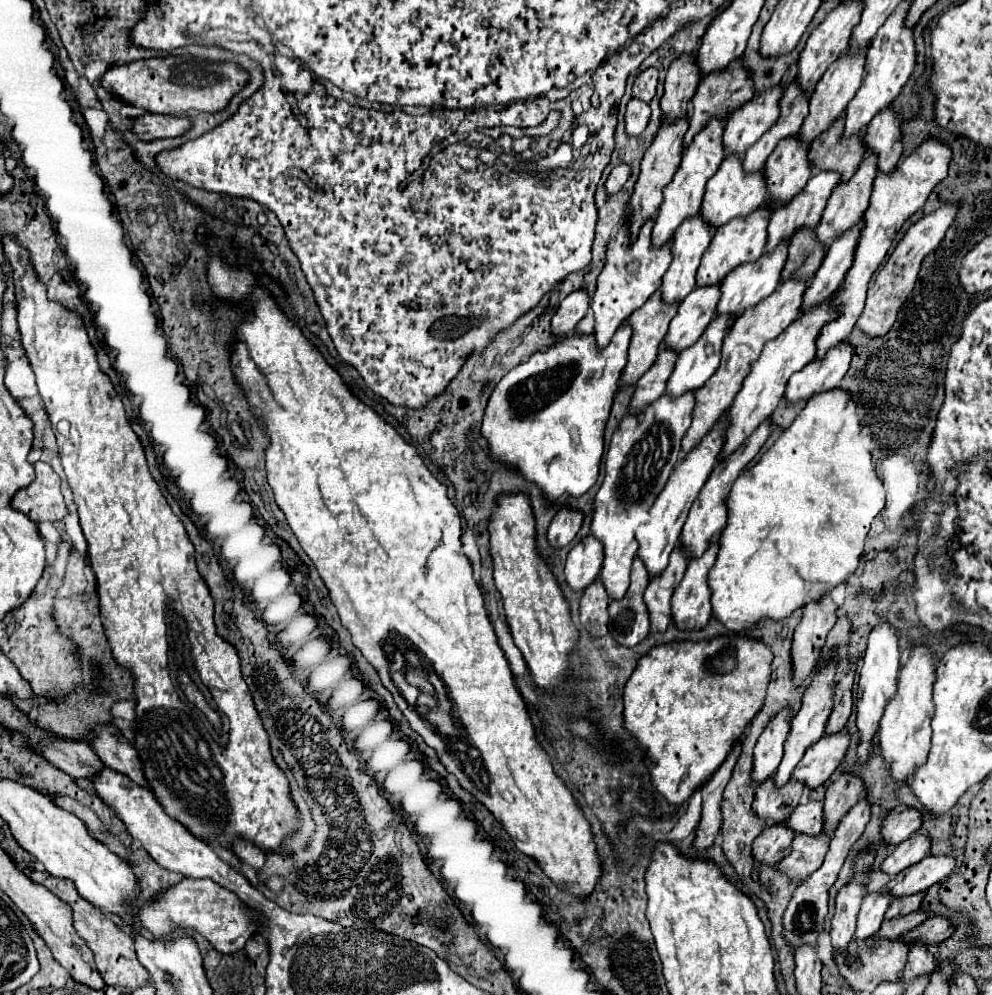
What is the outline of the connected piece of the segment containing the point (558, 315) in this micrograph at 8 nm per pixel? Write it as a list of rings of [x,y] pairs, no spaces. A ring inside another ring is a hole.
[[[586,291],[570,293],[558,307],[552,317],[552,337],[566,337],[566,333],[574,331],[576,323],[588,313],[590,299]]]

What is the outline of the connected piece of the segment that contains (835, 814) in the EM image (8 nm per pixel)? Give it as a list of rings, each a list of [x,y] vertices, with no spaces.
[[[852,773],[840,775],[830,787],[826,789],[826,799],[824,799],[824,835],[830,835],[840,821],[846,817],[846,813],[858,803],[858,799],[864,795],[864,783],[860,777]]]

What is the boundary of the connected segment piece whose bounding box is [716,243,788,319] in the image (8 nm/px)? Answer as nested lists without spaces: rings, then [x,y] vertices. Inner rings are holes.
[[[780,245],[774,253],[770,253],[770,257],[762,255],[762,259],[754,261],[754,263],[746,263],[746,265],[740,265],[738,269],[734,269],[728,277],[724,277],[724,281],[720,283],[720,291],[722,291],[722,297],[718,301],[718,309],[716,309],[716,315],[730,315],[732,319],[740,317],[746,309],[750,307],[756,307],[756,303],[760,303],[762,299],[766,299],[768,295],[774,293],[774,289],[778,287],[780,283],[780,271],[784,267],[784,261],[786,261],[786,245]]]

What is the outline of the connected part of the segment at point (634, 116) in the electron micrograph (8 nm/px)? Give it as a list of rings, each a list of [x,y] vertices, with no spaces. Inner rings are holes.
[[[630,99],[628,107],[626,107],[626,133],[630,137],[638,137],[646,125],[648,125],[648,119],[650,119],[650,105],[644,103],[644,101],[638,101],[638,99]]]

